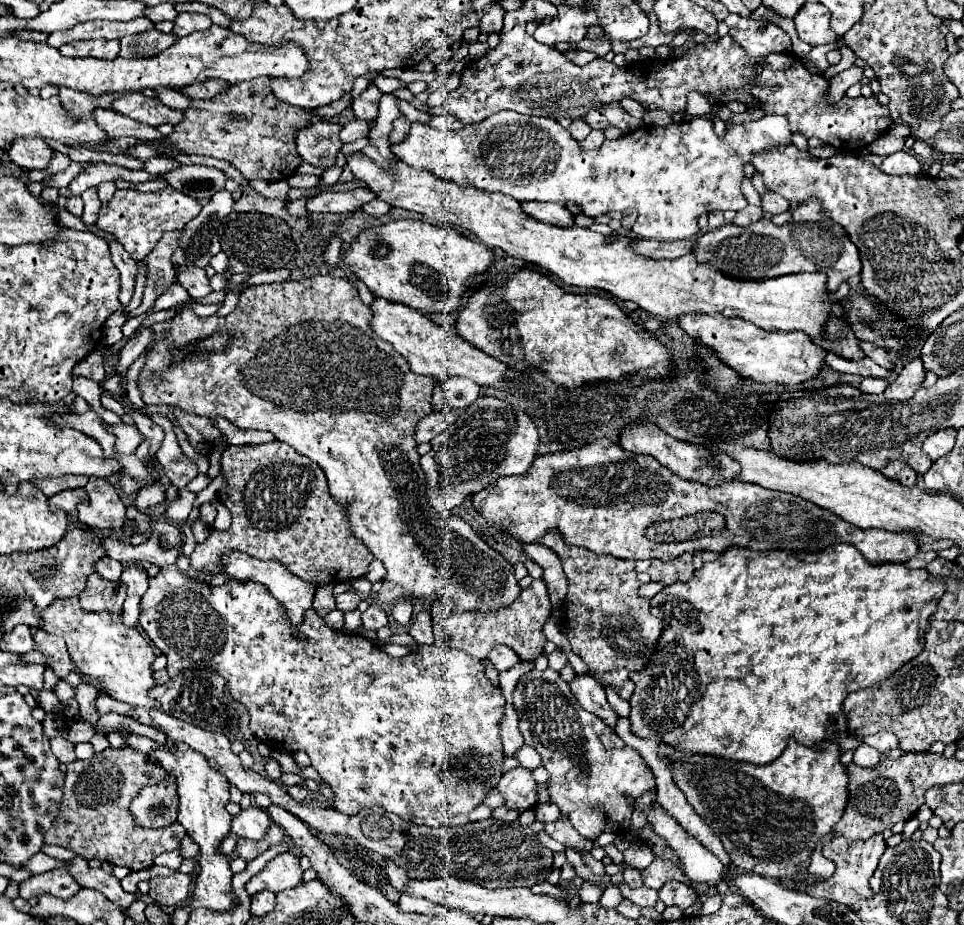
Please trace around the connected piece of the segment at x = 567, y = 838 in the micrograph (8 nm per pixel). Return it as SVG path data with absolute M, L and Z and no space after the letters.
M561 816L553 824L545 824L545 832L557 842L561 842L565 846L573 846L577 852L581 852L581 850L589 852L591 850L591 842L587 838L581 838L581 834L577 834L577 830L573 830L569 818L565 818L565 816Z

